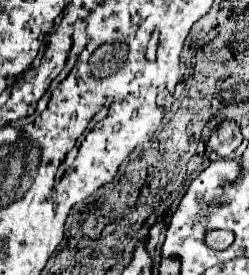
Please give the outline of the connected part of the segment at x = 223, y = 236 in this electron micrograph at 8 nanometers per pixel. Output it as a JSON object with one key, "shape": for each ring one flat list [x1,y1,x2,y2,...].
{"shape":[[207,231,209,235,205,235,205,245,211,249,225,249,227,245,233,243,233,235,229,231]]}

